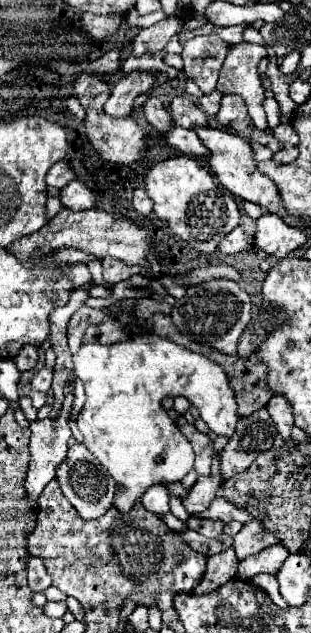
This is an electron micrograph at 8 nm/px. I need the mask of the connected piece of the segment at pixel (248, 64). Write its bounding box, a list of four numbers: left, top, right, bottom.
[216,42,266,130]

